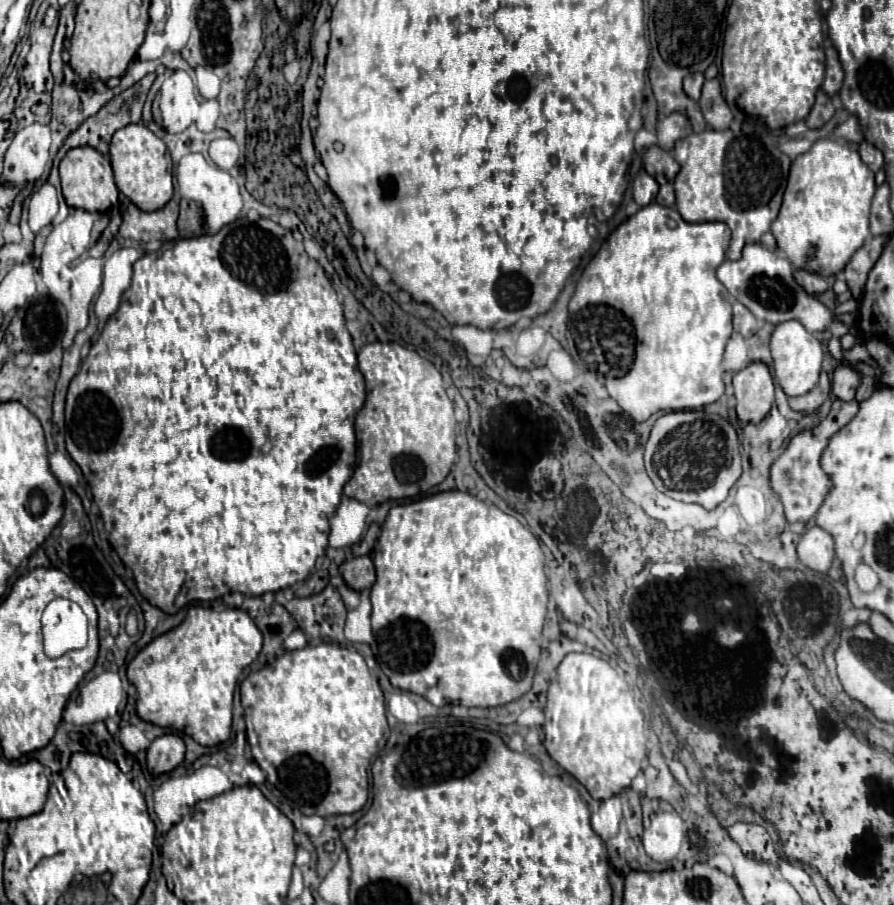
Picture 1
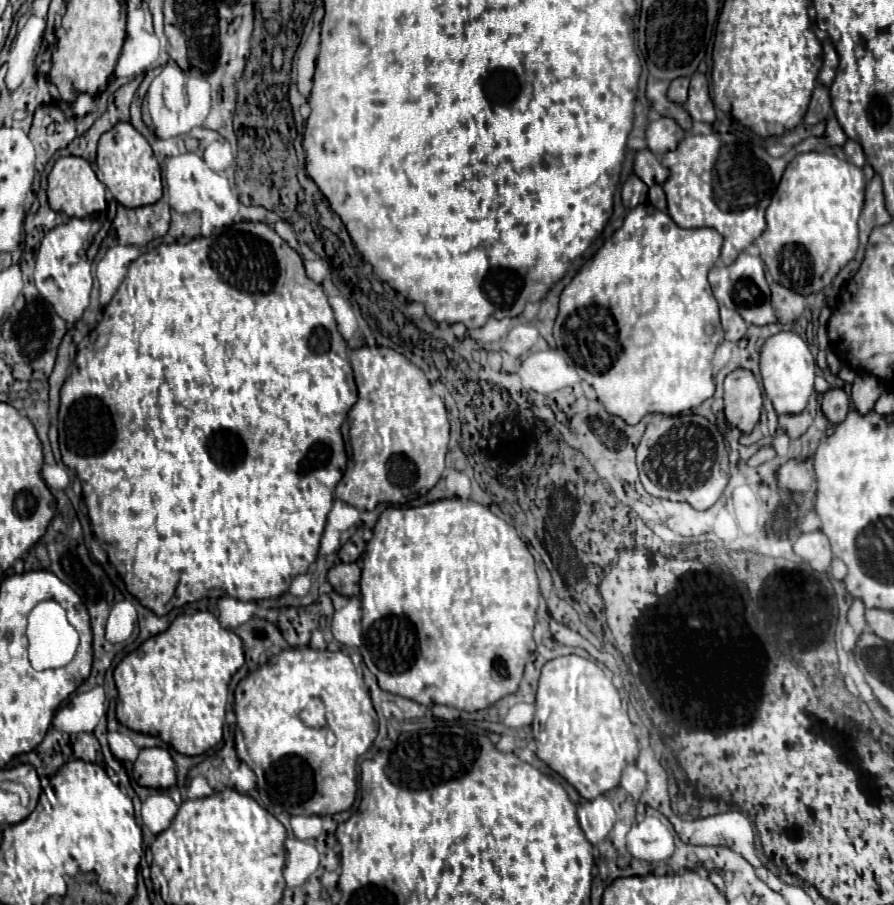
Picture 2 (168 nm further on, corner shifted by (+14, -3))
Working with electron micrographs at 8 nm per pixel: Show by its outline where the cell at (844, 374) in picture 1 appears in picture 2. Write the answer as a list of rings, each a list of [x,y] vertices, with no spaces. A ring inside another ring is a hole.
[[[828,390],[822,398],[822,412],[830,424],[840,424],[850,410],[850,400],[844,390]]]

